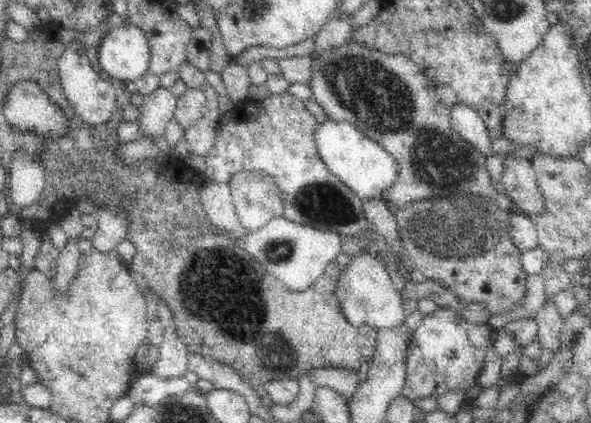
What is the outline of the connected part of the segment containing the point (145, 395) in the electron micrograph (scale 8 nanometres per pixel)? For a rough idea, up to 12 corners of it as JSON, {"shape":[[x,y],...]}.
{"shape":[[144,372],[127,393],[134,405],[156,406],[184,394],[186,377]]}

